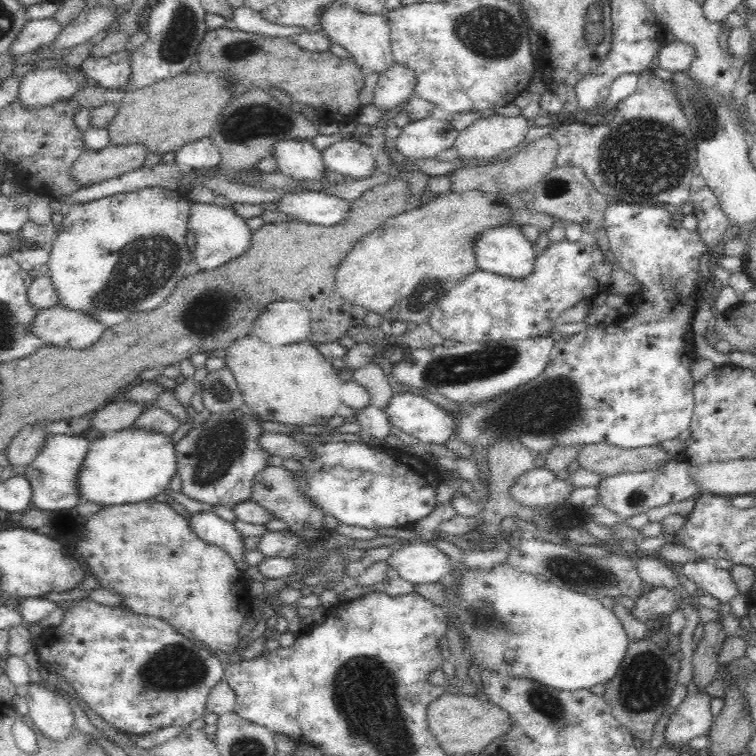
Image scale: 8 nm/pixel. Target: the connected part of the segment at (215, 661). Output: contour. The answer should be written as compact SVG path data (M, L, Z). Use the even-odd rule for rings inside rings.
M89 598L72 600L66 603L68 603L68 610L64 612L62 622L58 626L47 627L42 634L42 638L34 644L34 647L36 647L40 660L51 663L51 667L58 676L62 676L72 686L72 690L75 690L78 694L78 701L81 704L86 703L90 710L93 710L99 717L102 717L118 730L138 735L150 734L150 732L156 732L159 728L166 728L166 726L181 726L183 728L190 725L193 720L202 717L204 710L206 710L206 700L208 700L210 691L216 684L224 680L225 666L223 659L206 650L206 648L200 648L199 643L190 641L184 635L176 632L176 629L170 623L158 617L136 615L136 613L124 609L124 607L105 606Z

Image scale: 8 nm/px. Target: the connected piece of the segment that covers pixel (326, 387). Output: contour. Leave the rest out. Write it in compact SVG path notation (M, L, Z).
M255 335L237 339L226 348L226 368L230 368L238 389L242 393L244 403L252 409L262 422L278 422L288 426L325 425L330 418L336 416L340 401L339 390L346 381L346 375L336 370L334 366L308 340L284 346L272 346L260 340Z

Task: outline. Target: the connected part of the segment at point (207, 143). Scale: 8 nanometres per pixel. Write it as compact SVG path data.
M202 137L198 141L184 144L175 151L174 161L180 166L195 169L219 166L220 151L216 148L210 137Z

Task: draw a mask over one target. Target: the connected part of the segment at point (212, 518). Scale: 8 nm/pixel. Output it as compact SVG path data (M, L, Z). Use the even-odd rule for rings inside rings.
M212 511L191 514L188 523L202 540L223 548L240 571L245 572L249 567L246 563L244 535L234 527L234 523L222 519Z

